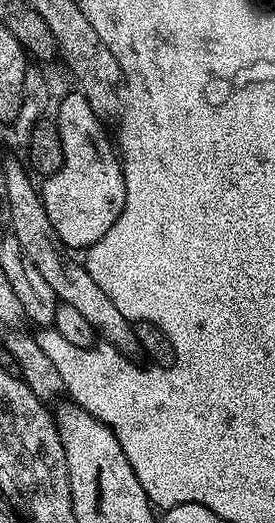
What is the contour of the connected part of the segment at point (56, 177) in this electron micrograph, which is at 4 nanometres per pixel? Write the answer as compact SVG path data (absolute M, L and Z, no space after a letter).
M81 90L73 91L56 104L56 123L60 142L64 142L64 166L41 181L40 191L48 219L66 247L85 250L100 242L112 230L116 218L120 218L126 201L126 183L119 153L102 129L104 122L88 106L86 95Z

